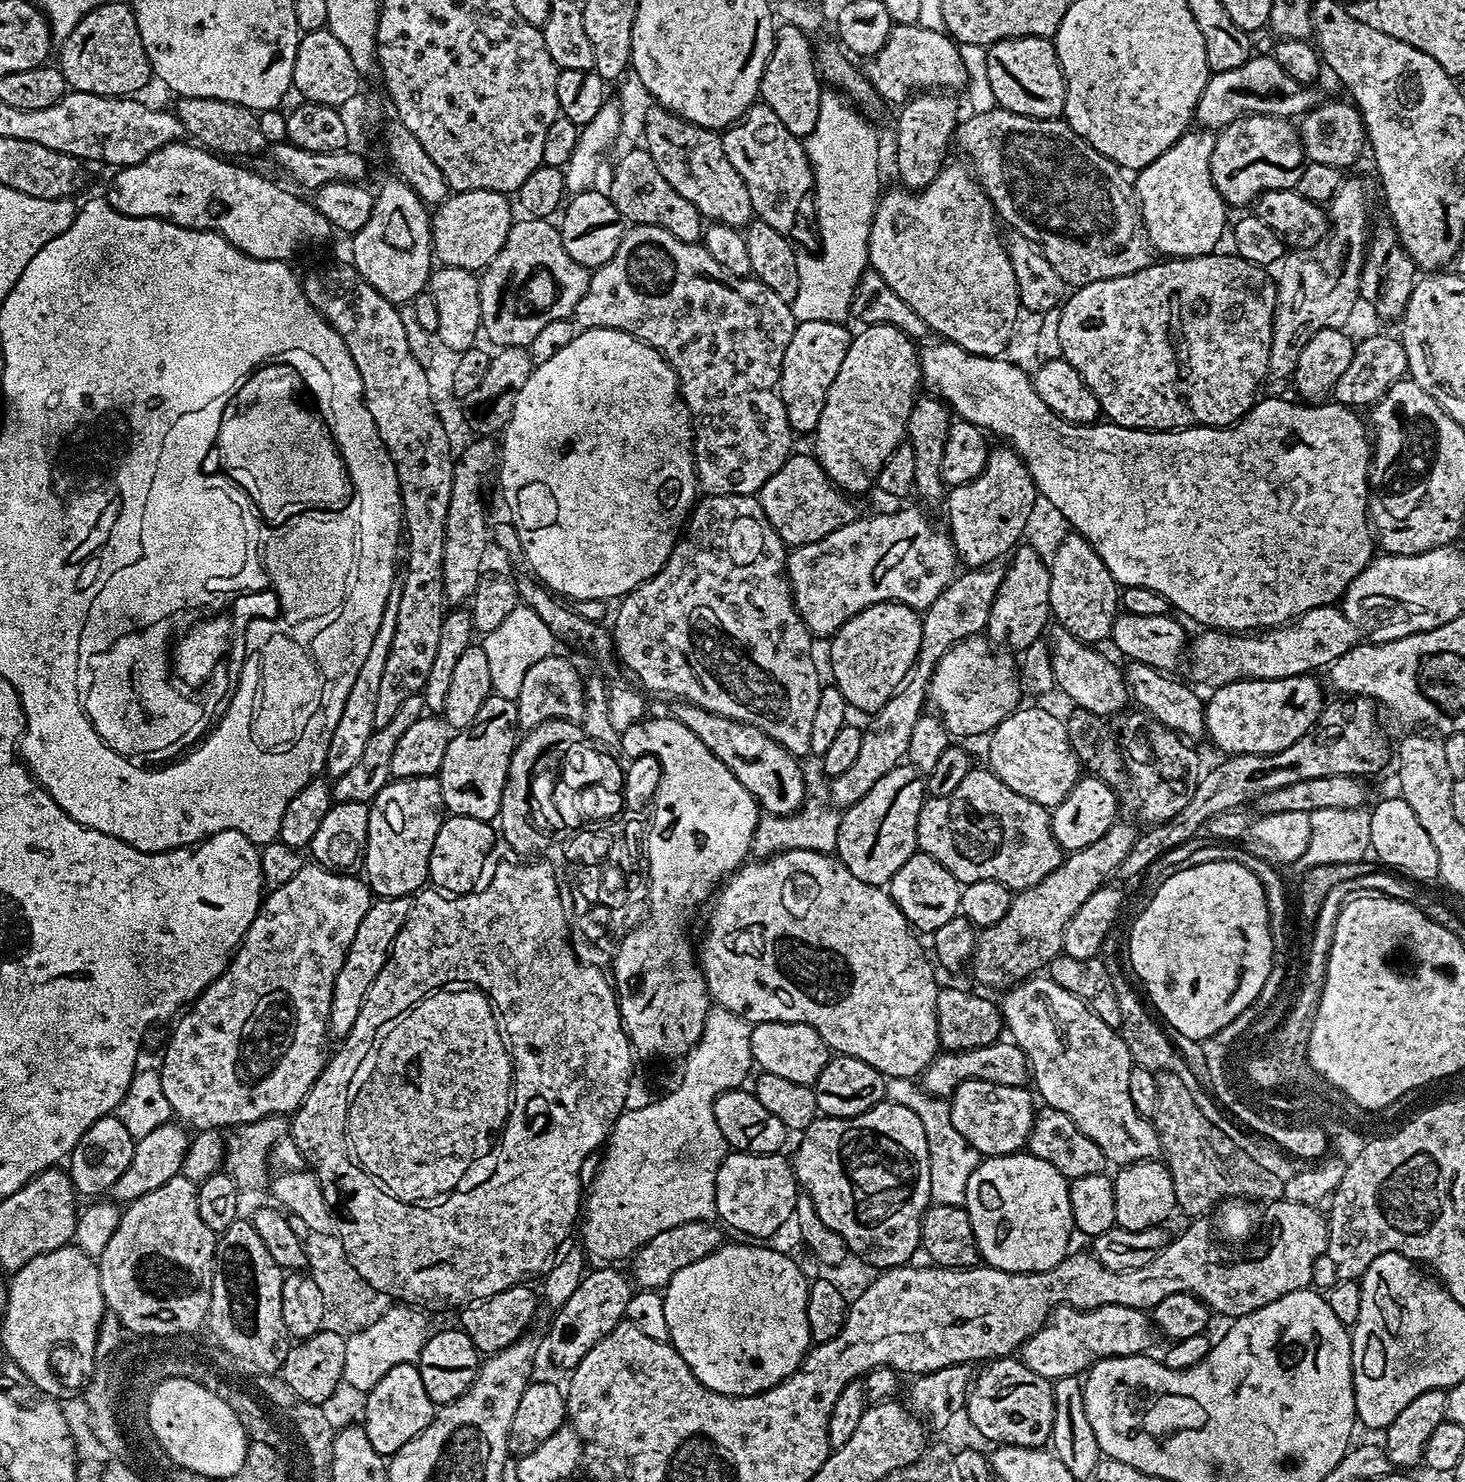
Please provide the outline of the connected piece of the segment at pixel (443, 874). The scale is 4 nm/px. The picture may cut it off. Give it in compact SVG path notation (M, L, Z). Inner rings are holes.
M449 815L438 830L438 838L434 838L434 850L430 850L429 881L444 894L462 896L473 891L481 883L484 859L497 840L497 833L489 821Z

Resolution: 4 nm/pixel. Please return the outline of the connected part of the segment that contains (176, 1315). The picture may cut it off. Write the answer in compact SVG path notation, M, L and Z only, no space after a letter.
M183 1174L170 1178L170 1182L166 1182L166 1186L158 1186L158 1190L150 1190L150 1194L142 1194L142 1198L138 1198L133 1204L127 1205L120 1213L120 1221L118 1226L114 1230L114 1234L110 1238L110 1242L106 1242L106 1250L102 1250L102 1254L98 1257L98 1263L100 1265L100 1281L102 1282L102 1294L104 1295L104 1302L109 1313L112 1313L121 1320L123 1327L127 1329L129 1333L141 1332L144 1336L184 1336L187 1332L196 1332L199 1328L205 1327L208 1311L210 1310L210 1290L212 1289L212 1261L216 1258L216 1242L218 1239L217 1233L210 1230L210 1226L206 1226L206 1222L202 1222L202 1218L198 1218L198 1202L196 1201L196 1189L197 1185L193 1181L187 1180Z

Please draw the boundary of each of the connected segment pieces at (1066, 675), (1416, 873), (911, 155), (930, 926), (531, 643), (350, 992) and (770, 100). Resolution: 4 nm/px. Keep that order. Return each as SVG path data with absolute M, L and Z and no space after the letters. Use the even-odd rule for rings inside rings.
M1056 626L1051 629L1051 632L1050 643L1055 687L1070 694L1070 698L1073 699L1077 708L1084 708L1105 718L1112 718L1115 712L1123 713L1125 711L1123 708L1130 704L1130 693L1122 668L1119 668L1114 661L1107 660L1099 652L1101 650L1099 647L1083 644L1066 629Z
M1401 798L1384 800L1377 808L1371 809L1370 842L1371 851L1381 865L1389 864L1389 869L1403 874L1409 880L1436 880L1439 877L1438 853L1430 842L1430 837L1422 830L1417 815L1414 814L1407 802Z
M924 90L913 95L899 109L900 117L896 120L896 168L900 171L899 183L908 190L919 190L930 186L934 178L946 166L948 147L954 144L958 115L956 100L952 94L940 90Z
M918 850L906 858L906 862L902 862L898 874L894 874L886 886L886 891L917 933L931 934L959 913L961 887L960 881L955 880L946 866Z
M517 606L494 630L482 636L482 647L486 654L486 663L490 666L490 682L493 693L507 700L519 701L522 690L522 678L526 678L526 670L534 666L534 662L542 662L542 658L553 655L554 637L550 626L534 614L534 610Z
M386 896L373 899L366 910L366 918L358 922L358 930L354 934L354 942L350 942L350 950L346 950L346 958L338 976L334 978L334 988L330 998L330 1014L328 1015L328 1036L339 1042L350 1034L354 1021L358 1019L358 1010L362 1010L362 1002L382 966L392 951L392 943L397 934L404 928L406 918L412 909L412 900L407 896Z
M781 23L776 28L776 36L772 40L772 53L766 62L766 70L762 74L759 99L774 114L778 114L782 126L790 130L790 134L806 138L818 126L818 110L822 77L816 66L817 53L812 52L809 33L798 26Z

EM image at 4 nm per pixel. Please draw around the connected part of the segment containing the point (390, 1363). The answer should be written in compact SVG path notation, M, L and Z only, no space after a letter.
M396 1304L386 1320L373 1319L370 1325L355 1329L346 1338L346 1363L343 1367L343 1383L367 1393L382 1376L396 1365L413 1364L430 1334L427 1316L415 1307Z

